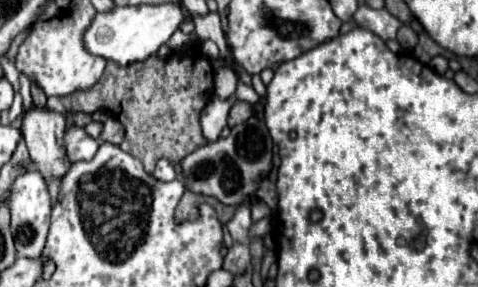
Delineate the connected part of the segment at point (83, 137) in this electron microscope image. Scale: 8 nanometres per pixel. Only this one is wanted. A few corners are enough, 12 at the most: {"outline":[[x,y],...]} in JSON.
{"outline":[[83,128],[65,130],[71,162],[91,160],[99,142]]}

